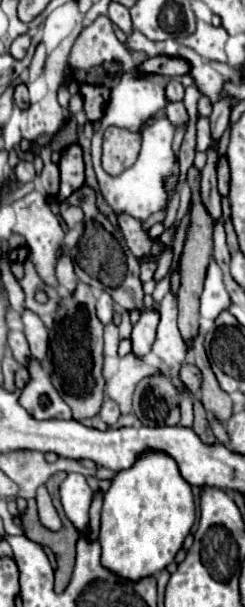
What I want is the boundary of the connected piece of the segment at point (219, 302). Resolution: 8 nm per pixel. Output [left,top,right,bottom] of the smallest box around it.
[202,260,228,318]

